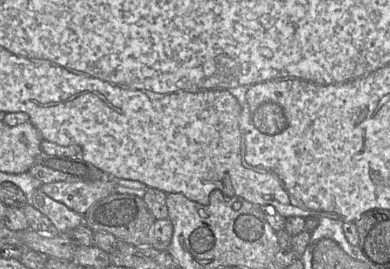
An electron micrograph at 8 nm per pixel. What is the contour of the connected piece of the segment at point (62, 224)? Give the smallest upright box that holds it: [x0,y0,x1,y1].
[29,188,83,233]

